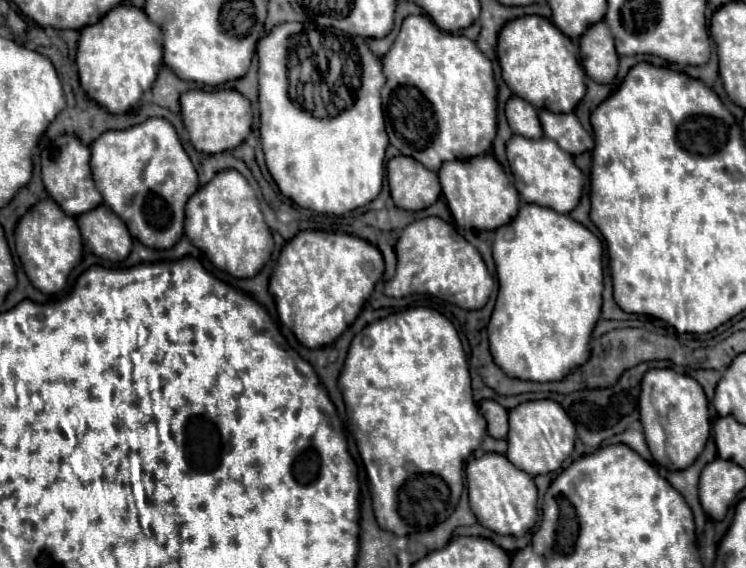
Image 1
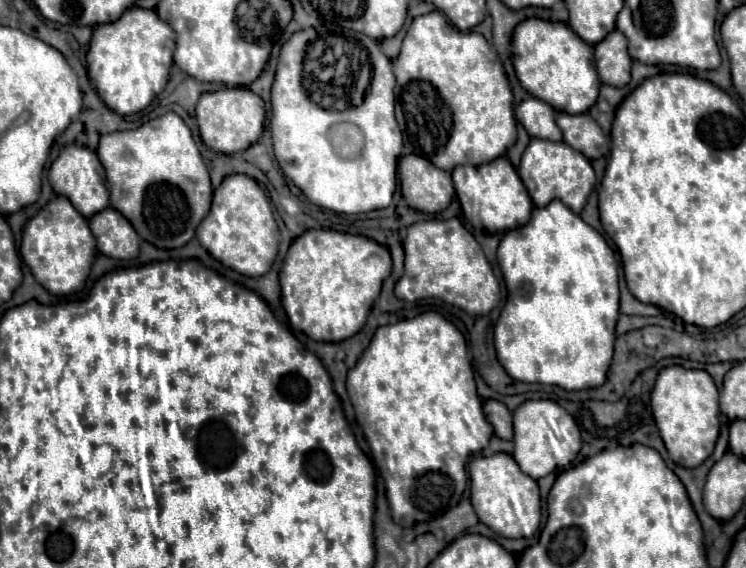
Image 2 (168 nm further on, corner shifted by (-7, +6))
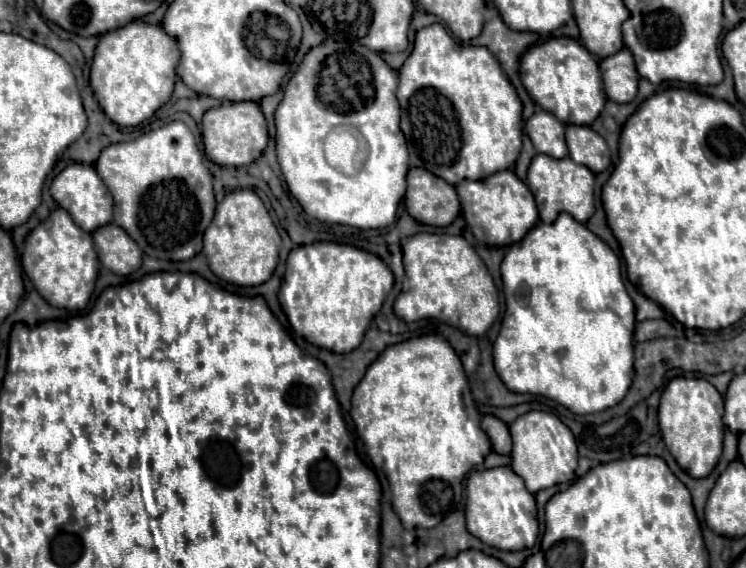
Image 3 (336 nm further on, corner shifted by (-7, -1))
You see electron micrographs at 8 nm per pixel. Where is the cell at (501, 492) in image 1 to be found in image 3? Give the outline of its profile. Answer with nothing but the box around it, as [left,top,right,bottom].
[466,467,538,551]

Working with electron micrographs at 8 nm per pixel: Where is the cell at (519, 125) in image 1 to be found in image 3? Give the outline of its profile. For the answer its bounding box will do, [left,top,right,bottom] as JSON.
[526,111,568,159]

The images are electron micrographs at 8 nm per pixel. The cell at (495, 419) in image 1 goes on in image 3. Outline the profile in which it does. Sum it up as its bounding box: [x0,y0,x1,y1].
[482,415,510,455]

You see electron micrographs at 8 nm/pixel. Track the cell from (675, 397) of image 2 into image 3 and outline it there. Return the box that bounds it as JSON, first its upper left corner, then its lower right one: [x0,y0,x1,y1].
[658,377,724,477]

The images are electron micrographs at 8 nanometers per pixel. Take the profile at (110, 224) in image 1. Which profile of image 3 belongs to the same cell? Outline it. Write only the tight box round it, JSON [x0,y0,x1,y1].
[92,223,142,275]

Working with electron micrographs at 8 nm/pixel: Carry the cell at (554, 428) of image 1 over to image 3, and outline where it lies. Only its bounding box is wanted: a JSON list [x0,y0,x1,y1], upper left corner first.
[510,411,578,495]

